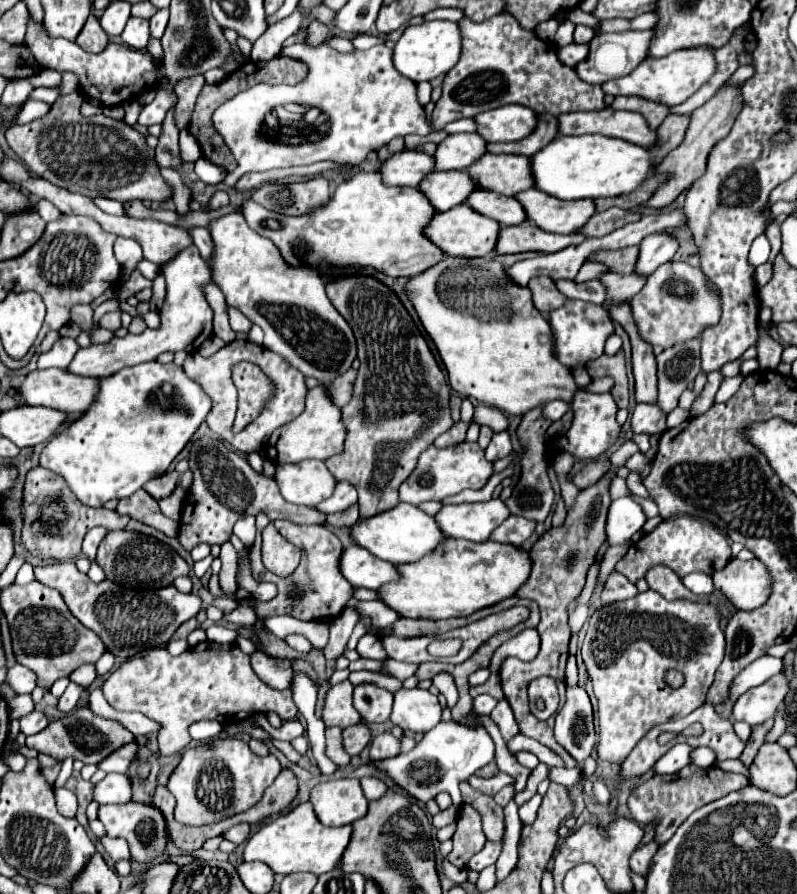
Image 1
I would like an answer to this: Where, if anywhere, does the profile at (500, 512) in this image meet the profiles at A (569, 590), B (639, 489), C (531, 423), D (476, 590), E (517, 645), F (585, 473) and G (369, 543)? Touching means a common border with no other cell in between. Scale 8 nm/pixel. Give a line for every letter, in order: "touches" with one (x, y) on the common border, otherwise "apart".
A: apart
B: apart
C: touches (507, 508)
D: touches (466, 539)
E: apart
F: apart
G: touches (437, 526)

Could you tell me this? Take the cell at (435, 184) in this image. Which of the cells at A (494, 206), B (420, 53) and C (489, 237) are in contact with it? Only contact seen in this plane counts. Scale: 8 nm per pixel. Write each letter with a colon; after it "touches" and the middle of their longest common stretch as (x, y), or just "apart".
A: touches (469, 194)
B: apart
C: touches (451, 207)

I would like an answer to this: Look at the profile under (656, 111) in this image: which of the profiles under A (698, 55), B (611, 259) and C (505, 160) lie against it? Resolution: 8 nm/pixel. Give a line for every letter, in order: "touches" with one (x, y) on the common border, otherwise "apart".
A: touches (644, 98)
B: apart
C: apart

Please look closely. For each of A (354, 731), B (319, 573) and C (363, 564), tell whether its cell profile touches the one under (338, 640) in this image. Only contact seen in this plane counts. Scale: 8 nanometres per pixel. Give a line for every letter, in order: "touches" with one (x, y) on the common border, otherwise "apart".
A: apart
B: touches (338, 615)
C: apart

